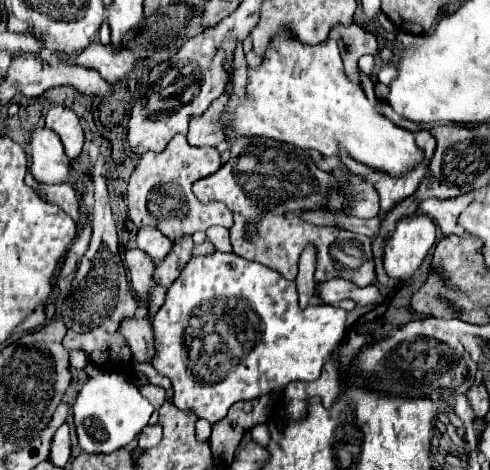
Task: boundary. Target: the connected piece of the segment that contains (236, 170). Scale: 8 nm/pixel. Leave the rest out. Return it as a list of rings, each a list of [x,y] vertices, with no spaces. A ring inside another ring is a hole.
[[[228,136],[228,150],[230,160],[214,174],[200,178],[194,182],[194,194],[200,202],[224,202],[232,214],[234,214],[234,226],[230,228],[230,242],[234,248],[234,254],[262,262],[274,270],[278,270],[286,280],[296,278],[296,266],[302,250],[306,246],[314,246],[318,250],[316,258],[316,280],[330,280],[330,278],[346,278],[352,280],[358,286],[368,286],[374,282],[374,256],[372,256],[372,240],[368,236],[360,236],[354,232],[348,232],[344,228],[336,226],[314,226],[298,218],[304,210],[326,210],[328,208],[328,196],[332,192],[344,192],[344,214],[356,216],[356,218],[374,218],[378,216],[378,194],[374,186],[366,180],[362,182],[350,182],[340,180],[332,172],[320,170],[316,162],[310,158],[308,152],[300,150],[288,150],[286,144],[280,144],[278,140],[268,138],[250,138],[250,136]]]

